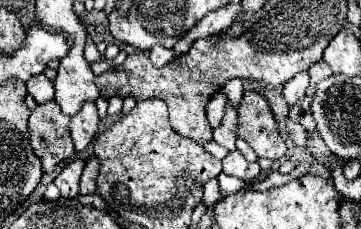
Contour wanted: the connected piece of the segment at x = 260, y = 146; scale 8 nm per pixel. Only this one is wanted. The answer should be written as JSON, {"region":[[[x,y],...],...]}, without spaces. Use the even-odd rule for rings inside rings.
{"region":[[[256,92],[244,94],[244,100],[238,108],[238,138],[246,140],[258,158],[280,160],[286,154],[286,142],[276,128],[272,110],[264,96]]]}

